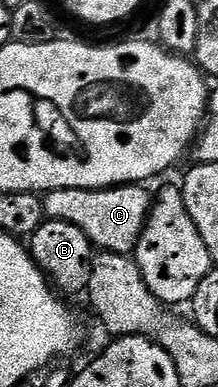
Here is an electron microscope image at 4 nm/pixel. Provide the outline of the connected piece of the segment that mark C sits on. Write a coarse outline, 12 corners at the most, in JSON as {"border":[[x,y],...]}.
{"border":[[141,184],[44,193],[50,220],[94,249],[132,253],[149,217]]}

